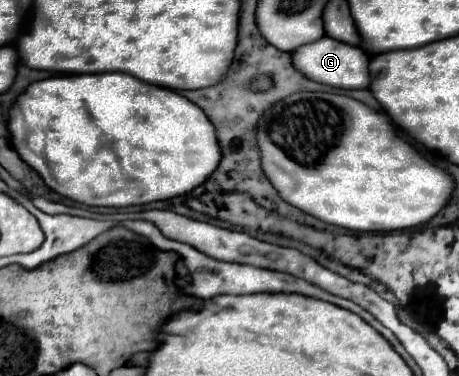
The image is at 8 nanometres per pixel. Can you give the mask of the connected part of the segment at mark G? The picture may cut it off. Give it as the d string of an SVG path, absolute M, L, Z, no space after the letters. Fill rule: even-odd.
M328 36L316 40L316 42L310 42L308 46L300 46L296 52L292 52L292 60L294 60L294 66L306 78L310 78L314 82L320 82L320 84L334 86L334 88L362 90L362 88L368 88L368 82L370 82L370 78L368 78L370 56L362 48L332 40Z

